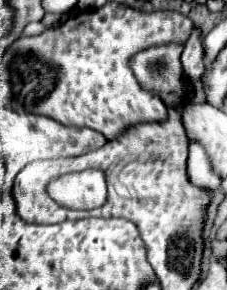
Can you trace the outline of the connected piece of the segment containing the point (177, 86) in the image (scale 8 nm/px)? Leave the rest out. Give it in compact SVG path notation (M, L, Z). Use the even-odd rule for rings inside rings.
M177 44L149 48L141 54L135 54L131 62L137 80L141 80L147 90L157 90L165 104L181 104L183 96L189 92L189 88L185 88L189 82L185 80L185 74L181 74L179 64L181 50L183 46ZM153 66L157 66L157 72Z

